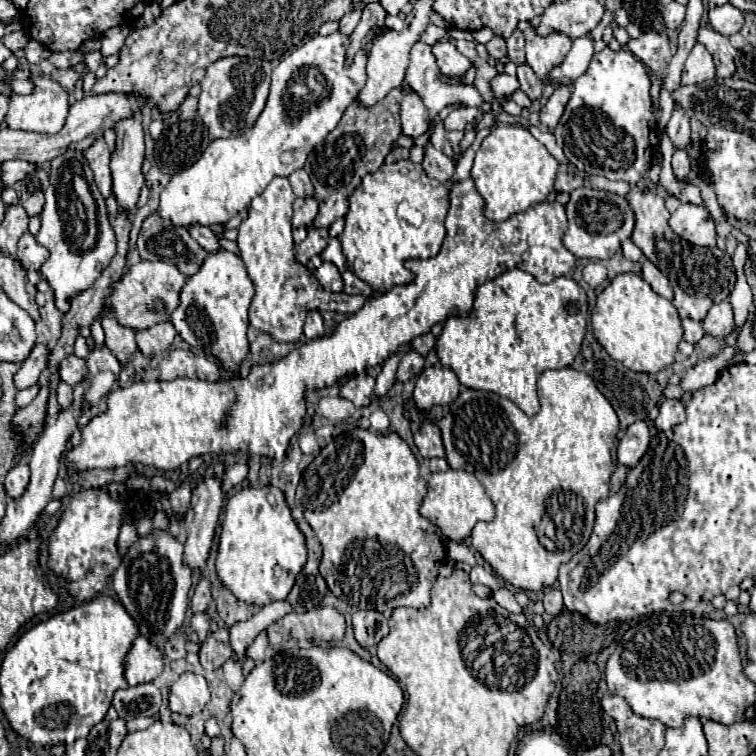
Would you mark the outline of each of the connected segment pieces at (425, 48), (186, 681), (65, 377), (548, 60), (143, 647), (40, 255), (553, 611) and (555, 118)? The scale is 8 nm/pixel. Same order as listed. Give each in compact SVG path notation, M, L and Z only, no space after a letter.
M416 41L410 51L406 83L422 97L430 111L430 119L434 119L446 105L462 103L466 107L478 107L482 103L480 93L472 85L444 85L438 79L438 65L432 47L422 41Z
M182 673L170 687L170 711L180 715L200 713L210 701L210 689L202 675Z
M72 355L72 357L66 357L60 365L60 379L64 383L68 383L70 387L78 385L80 381L84 381L88 375L88 367L86 367L86 361Z
M522 21L518 29L522 29L526 35L526 63L540 81L550 83L548 73L564 61L572 41L560 33L552 33L550 37L536 37L534 25L530 21Z
M138 635L128 649L124 661L124 679L128 685L154 681L164 669L164 655L142 635Z
M24 233L24 237L18 243L18 261L24 269L40 269L40 265L48 259L48 249L44 249L30 233Z
M552 587L552 589L544 589L544 609L546 613L550 613L552 617L556 617L562 609L564 609L564 603L562 603L562 595L560 595L560 589L558 587Z
M560 87L554 91L554 95L548 99L548 103L540 109L540 121L544 127L548 127L550 131L554 131L554 127L558 125L566 103L570 101L570 87Z

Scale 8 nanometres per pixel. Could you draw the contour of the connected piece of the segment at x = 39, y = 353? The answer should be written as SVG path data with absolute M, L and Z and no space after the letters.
M34 345L32 353L22 361L18 373L14 375L16 389L26 389L38 383L40 373L46 369L46 355L48 355L46 345Z

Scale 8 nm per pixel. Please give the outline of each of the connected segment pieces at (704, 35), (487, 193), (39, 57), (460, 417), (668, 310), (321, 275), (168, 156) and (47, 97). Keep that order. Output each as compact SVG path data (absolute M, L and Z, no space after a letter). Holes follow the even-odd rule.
M700 27L700 31L698 31L698 43L706 45L706 49L710 51L710 55L714 57L716 75L718 75L720 79L732 77L732 75L736 73L734 57L736 57L736 53L738 53L738 51L730 45L730 41L728 41L728 37L726 37L726 35L716 33L714 29Z
M496 125L476 151L472 179L486 201L484 215L492 221L504 221L510 215L530 209L534 203L546 201L554 189L556 171L558 161L538 139L532 137L528 129L518 125Z
M30 39L30 41L26 43L24 51L22 51L22 57L24 57L28 63L38 65L40 61L44 61L44 59L50 57L50 51L44 49L44 45L40 45L38 41L32 41L32 39Z
M564 367L564 369L556 369L556 371L544 371L537 381L537 394L540 399L540 411L534 415L534 417L528 417L520 407L516 407L510 399L506 397L498 397L496 393L488 393L488 391L474 391L474 389L466 389L460 393L460 397L452 403L450 407L450 413L440 419L440 429L442 429L442 441L444 441L444 447L446 447L446 459L448 459L448 465L452 469L464 469L464 471L472 471L476 475L476 479L484 485L488 497L494 501L496 505L496 517L492 523L478 523L474 529L472 529L472 547L500 573L500 577L510 583L514 589L524 589L524 591L542 591L544 587L552 587L556 583L556 577L558 577L558 569L562 563L566 563L570 557L572 557L572 551L562 551L562 549L572 549L572 541L568 537L568 529L570 529L570 517L568 517L568 509L572 511L578 511L578 515L582 515L584 519L584 527L592 527L594 525L594 505L600 501L600 499L606 499L608 497L608 481L610 481L610 475L614 473L616 465L612 463L612 453L610 453L610 447L614 447L614 441L616 441L616 433L618 433L618 417L616 417L616 411L612 409L612 405L608 403L608 399L596 389L594 381L582 373L582 371L576 371L576 369L570 369L570 367ZM546 503L550 503L548 507L566 507L566 513L564 513L564 527L562 527L562 537L560 537L560 543L558 543L558 549L554 551L548 551L544 549L544 545L538 541L538 535L536 535L536 527L538 523L542 521L542 515L546 513Z
M636 273L616 275L598 295L596 307L592 309L592 331L612 359L640 373L658 373L674 363L674 353L684 335L674 305L652 293L652 287Z
M322 263L318 269L314 269L314 277L318 279L318 283L326 289L326 291L342 291L344 289L344 281L342 275L338 271L338 267L334 263Z
M188 95L182 101L182 105L176 111L172 111L170 117L166 117L166 121L164 121L164 131L162 131L160 141L156 141L154 157L156 157L156 165L160 167L160 171L164 171L168 175L176 175L176 173L188 169L190 165L194 165L210 143L208 129L204 129L204 123L200 121L200 115L196 113L196 105L198 105L198 99Z
M32 77L36 93L10 97L6 123L10 129L58 133L68 113L68 93L48 77Z

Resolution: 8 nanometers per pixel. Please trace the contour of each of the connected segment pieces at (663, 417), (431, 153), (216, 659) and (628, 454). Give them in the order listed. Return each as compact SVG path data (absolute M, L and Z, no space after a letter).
M664 399L664 403L660 405L660 413L654 421L656 429L668 431L682 421L684 421L684 405L680 401L674 401L674 399Z
M430 141L426 145L426 155L424 155L422 167L428 173L428 177L432 177L440 183L446 183L454 175L454 161L450 157L442 155L440 151L436 151Z
M228 629L214 631L206 643L200 645L200 663L204 669L220 667L232 655L232 647L228 641Z
M636 421L626 429L626 435L620 439L618 445L618 461L626 467L634 467L640 457L646 453L650 445L648 425L644 421Z

